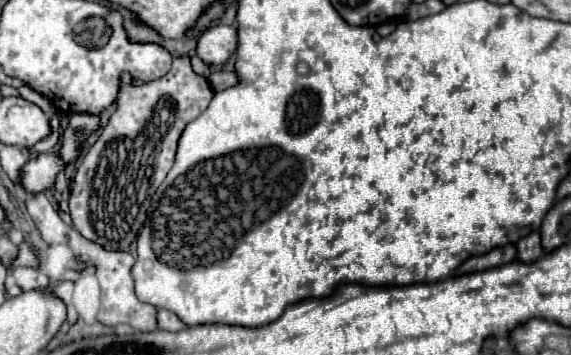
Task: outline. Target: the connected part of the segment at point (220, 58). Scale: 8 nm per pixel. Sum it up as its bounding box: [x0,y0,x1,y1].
[197,26,237,66]

